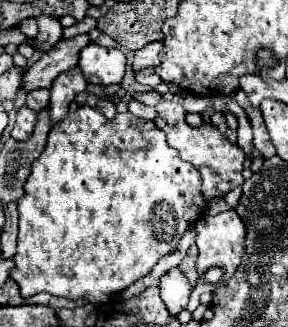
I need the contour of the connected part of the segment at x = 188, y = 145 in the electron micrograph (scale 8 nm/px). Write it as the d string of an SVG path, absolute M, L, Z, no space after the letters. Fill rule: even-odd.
M159 102L155 106L157 110L157 118L153 120L155 126L159 130L163 130L167 134L167 142L171 144L171 148L175 148L179 152L179 156L187 162L191 162L201 178L203 178L203 194L207 198L207 202L215 196L223 196L225 192L237 188L243 184L243 162L245 162L245 152L237 146L237 144L231 144L227 140L227 136L223 136L213 124L209 122L203 122L201 126L197 128L191 128L187 122L185 122L185 110L179 106L179 104L173 104L173 102Z

